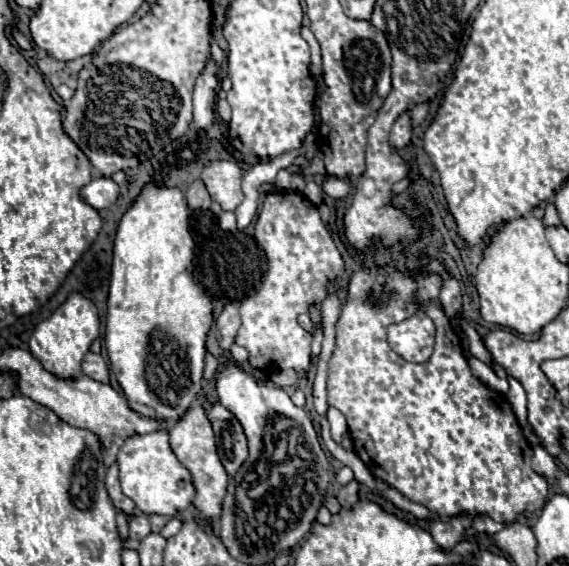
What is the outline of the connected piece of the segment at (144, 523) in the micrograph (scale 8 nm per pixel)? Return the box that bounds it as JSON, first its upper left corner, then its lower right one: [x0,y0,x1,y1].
[128,513,150,539]

